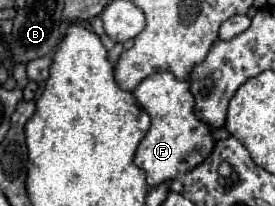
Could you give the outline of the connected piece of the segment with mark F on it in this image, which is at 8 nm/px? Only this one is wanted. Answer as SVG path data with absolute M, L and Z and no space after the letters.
M154 73L134 89L134 97L140 107L152 117L152 125L134 155L134 163L136 167L146 171L150 187L174 179L178 173L194 169L198 163L202 163L202 159L206 159L206 155L210 155L214 139L210 135L210 129L200 119L196 119L192 111L194 97L186 81L178 81L170 73Z

